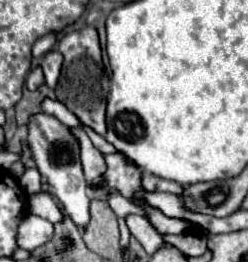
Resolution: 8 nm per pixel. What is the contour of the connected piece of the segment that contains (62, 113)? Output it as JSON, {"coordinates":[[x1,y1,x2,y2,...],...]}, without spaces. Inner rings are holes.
{"coordinates":[[44,99,42,107,44,107,44,111,46,111,48,115,56,117,60,123,64,123,64,125,68,125,68,127,80,127,80,125,78,125,78,119,74,117,74,113,70,113,70,111,66,109,66,105,62,105,60,101]]}

